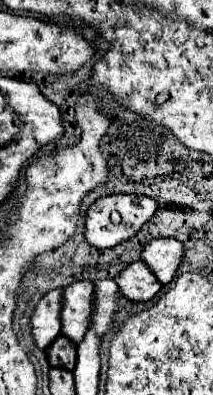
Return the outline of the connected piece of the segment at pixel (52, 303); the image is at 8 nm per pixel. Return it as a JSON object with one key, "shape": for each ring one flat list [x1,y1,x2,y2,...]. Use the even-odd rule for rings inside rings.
{"shape":[[52,290,48,292,36,306,30,324,32,324,32,336,38,348,50,346,54,338,60,336,60,308,62,308,62,292]]}

